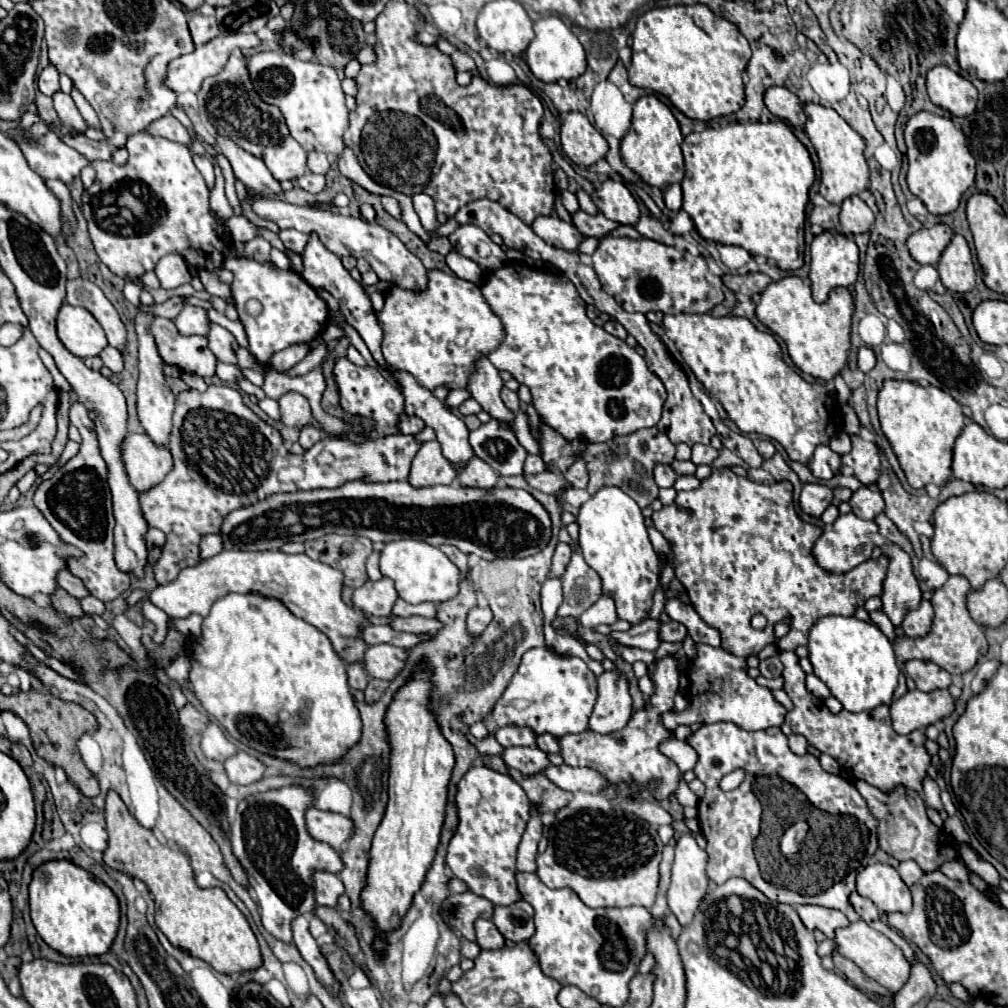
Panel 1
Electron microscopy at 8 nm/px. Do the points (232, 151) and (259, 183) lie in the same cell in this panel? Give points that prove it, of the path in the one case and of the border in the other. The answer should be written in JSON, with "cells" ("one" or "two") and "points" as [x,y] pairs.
{"cells":"one","points":[[250,175]]}

